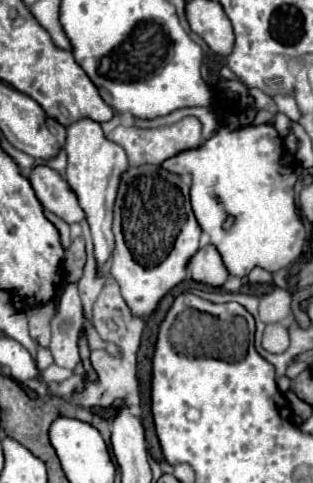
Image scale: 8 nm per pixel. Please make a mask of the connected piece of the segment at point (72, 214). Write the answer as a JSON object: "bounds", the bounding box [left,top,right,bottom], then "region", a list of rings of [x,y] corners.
{"bounds":[29,166,85,224],"region":[[[37,166],[29,174],[29,182],[39,198],[39,202],[57,214],[67,224],[81,222],[85,218],[85,212],[79,206],[79,200],[75,192],[69,188],[69,184],[49,166]]]}

